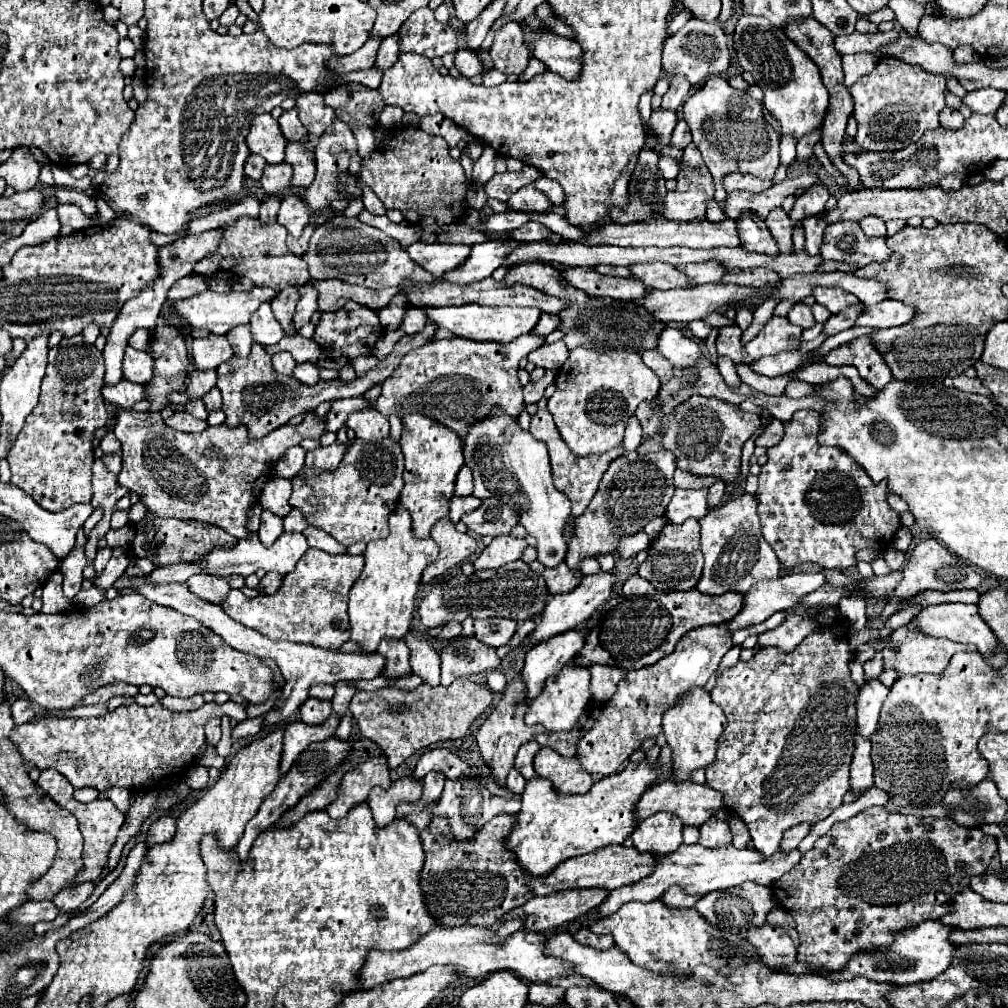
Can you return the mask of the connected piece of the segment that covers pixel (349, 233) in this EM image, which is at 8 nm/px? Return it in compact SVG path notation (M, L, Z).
M337 214L315 228L309 242L309 252L303 254L303 260L309 266L311 280L339 278L347 284L367 286L373 290L397 286L401 284L401 280L421 280L425 284L433 280L429 272L409 260L405 248L397 240L389 238L387 234L369 224L363 224L359 218L349 218L343 214Z

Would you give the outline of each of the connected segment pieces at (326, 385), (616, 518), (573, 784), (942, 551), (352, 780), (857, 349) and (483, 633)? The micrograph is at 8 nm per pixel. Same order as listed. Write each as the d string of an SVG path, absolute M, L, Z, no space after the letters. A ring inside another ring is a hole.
M429 322L427 328L419 334L413 336L403 336L393 352L381 360L373 370L369 370L365 376L357 376L355 382L341 382L341 380L319 380L315 386L303 386L301 382L293 378L281 378L273 366L271 366L271 354L261 346L253 344L251 354L247 358L233 358L217 368L217 388L223 394L223 412L227 416L227 426L241 426L245 424L249 428L251 436L265 436L265 432L271 432L273 428L279 428L287 424L289 418L305 412L305 408L317 408L325 400L337 400L337 398L353 398L365 394L375 384L381 384L385 378L393 374L393 370L399 366L401 358L411 352L417 346L423 346L425 342L431 340L435 332L435 326ZM283 380L283 382L281 382Z
M629 452L609 464L609 470L603 474L599 482L599 490L589 502L583 516L575 518L575 530L569 538L569 552L565 556L565 564L575 574L577 580L583 578L581 562L585 558L595 558L597 554L615 554L619 538L637 534L645 528L653 518L665 514L665 508L675 492L673 488L673 472L675 472L675 456L673 452L655 452L639 456L637 452Z
M541 748L535 756L535 772L551 780L553 788L561 794L583 794L591 788L591 774L583 772L575 758L565 758L551 748Z
M931 538L931 540L923 540L923 542L919 542L919 544L913 548L913 552L911 552L907 564L903 566L903 582L897 586L897 596L893 596L893 600L885 604L881 616L875 618L875 620L871 620L871 622L867 622L867 626L871 626L871 628L881 628L883 622L897 610L899 602L905 600L905 598L911 598L911 596L917 594L917 592L923 592L923 590L949 592L949 590L963 590L963 588L979 588L979 586L981 586L981 580L983 580L983 578L981 578L979 572L975 572L971 566L963 564L963 562L961 562L957 556L953 556L941 542L937 542L937 540L933 540L933 538Z
M385 756L371 758L371 760L363 762L363 764L359 764L357 768L349 770L343 776L339 798L327 806L327 814L331 818L347 816L351 808L355 808L357 804L367 800L371 788L375 788L375 786L381 786L381 788L389 788L391 786L391 778L389 778L389 768L387 768Z
M861 336L849 344L839 346L819 360L827 362L831 366L843 366L843 364L855 366L859 370L861 378L867 380L877 390L885 388L893 380L889 368L883 364L881 354L873 348L873 344L867 336Z
M505 618L475 620L475 638L493 648L505 646L515 634L515 626L517 626L515 620L505 620Z

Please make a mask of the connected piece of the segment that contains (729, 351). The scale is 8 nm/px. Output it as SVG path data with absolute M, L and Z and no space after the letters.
M723 326L717 336L717 354L731 358L735 364L743 364L743 342L741 342L741 328L737 326Z

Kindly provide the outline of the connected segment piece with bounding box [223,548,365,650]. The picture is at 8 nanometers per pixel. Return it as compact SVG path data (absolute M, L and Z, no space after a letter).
M309 548L299 564L295 566L295 570L291 574L287 574L283 578L281 588L267 596L267 594L259 594L257 598L245 598L245 594L241 590L231 590L229 596L223 602L223 610L235 620L241 622L243 626L249 626L257 632L261 632L263 636L271 638L271 640L291 640L291 642L305 642L317 648L329 648L329 650L337 650L343 642L349 640L349 620L347 620L347 594L351 590L351 586L355 584L355 580L361 576L363 572L363 556L351 556L351 554L337 554L331 556L327 552Z

